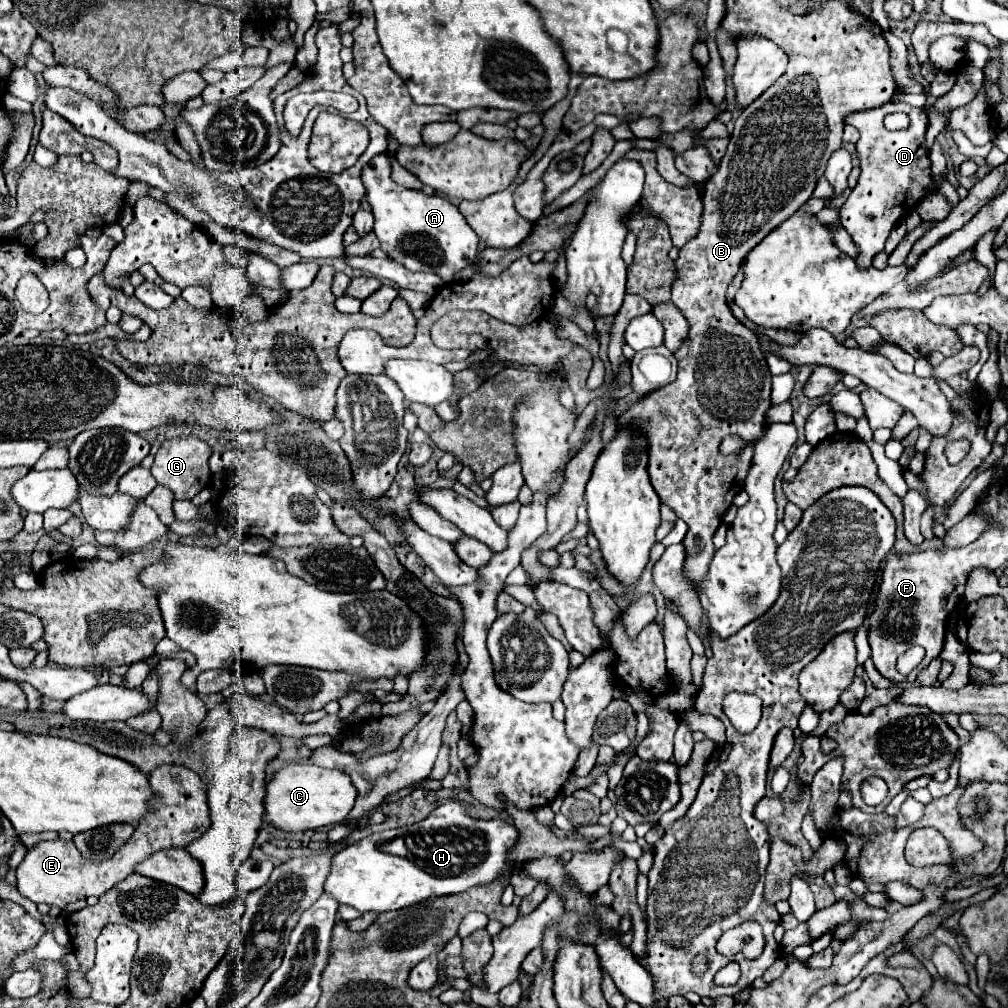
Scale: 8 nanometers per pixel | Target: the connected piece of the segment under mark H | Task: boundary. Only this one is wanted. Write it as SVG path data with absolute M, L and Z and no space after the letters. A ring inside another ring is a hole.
M449 800L449 802L437 806L421 822L415 822L409 826L397 826L397 828L379 832L379 834L371 834L367 838L361 838L349 846L345 846L343 850L335 852L335 856L331 856L331 872L325 880L323 892L327 896L333 896L339 904L353 906L361 912L373 910L377 914L407 908L411 904L417 904L417 902L423 902L423 900L435 898L435 896L461 894L461 892L469 890L471 886L489 884L503 872L505 860L507 860L505 852L511 848L511 844L515 844L515 838L517 838L517 830L513 824L507 824L503 820L487 820L487 822L473 820L465 814L463 804L459 804L457 800ZM397 836L405 838L407 848L409 848L407 856L393 856L393 854L383 852L383 844L391 842Z

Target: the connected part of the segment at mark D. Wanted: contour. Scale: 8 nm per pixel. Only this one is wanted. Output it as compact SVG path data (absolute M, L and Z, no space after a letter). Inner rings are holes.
M889 102L877 110L867 110L867 112L857 112L855 116L847 116L845 122L855 126L861 134L857 142L861 176L841 208L841 224L847 228L847 232L851 234L853 242L859 248L857 264L861 268L867 268L871 266L873 256L883 250L889 232L907 214L907 204L911 210L923 200L923 196L927 196L937 186L931 178L931 160L925 146L927 112L923 108L913 108L909 104ZM893 112L909 114L909 128L889 132L883 126L883 118Z

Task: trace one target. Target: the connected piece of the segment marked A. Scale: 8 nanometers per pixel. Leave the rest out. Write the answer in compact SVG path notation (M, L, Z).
M387 152L373 156L369 160L369 164L363 168L361 172L361 180L367 192L367 200L371 204L373 216L375 216L375 226L373 232L379 238L379 248L395 262L403 264L407 270L411 272L433 272L437 274L443 282L453 282L453 276L467 268L475 256L477 256L477 236L475 232L469 228L469 224L465 222L465 218L461 216L461 212L457 210L455 204L451 204L447 198L443 196L427 196L421 190L411 190L411 188L403 188L401 184L391 180L391 156Z

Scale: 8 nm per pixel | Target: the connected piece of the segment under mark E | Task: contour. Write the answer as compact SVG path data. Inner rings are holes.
M161 764L155 772L149 774L149 784L153 798L147 802L149 812L139 820L133 836L111 856L103 862L85 860L83 854L75 848L73 840L53 840L53 842L39 842L33 846L21 866L17 868L17 890L21 896L33 900L35 904L57 906L65 910L67 904L85 900L89 896L103 896L109 888L117 882L125 880L133 874L133 866L145 860L149 854L161 848L183 848L191 840L199 838L211 824L209 808L207 808L207 794L201 776L185 766L177 764Z

